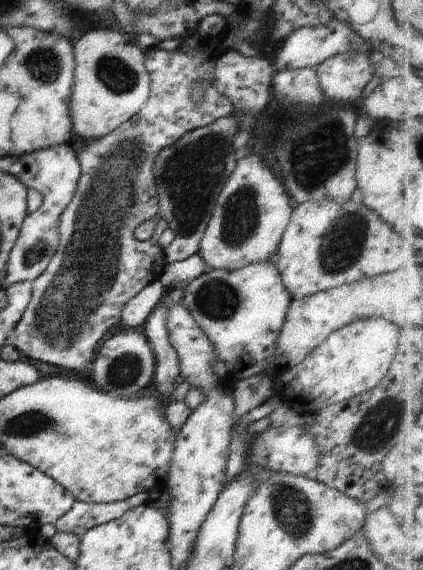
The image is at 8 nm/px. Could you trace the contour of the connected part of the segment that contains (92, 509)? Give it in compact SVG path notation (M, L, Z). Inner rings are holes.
M141 492L118 502L83 503L74 500L73 507L54 524L57 532L75 534L81 538L91 528L115 521L130 509L148 501L148 492Z

